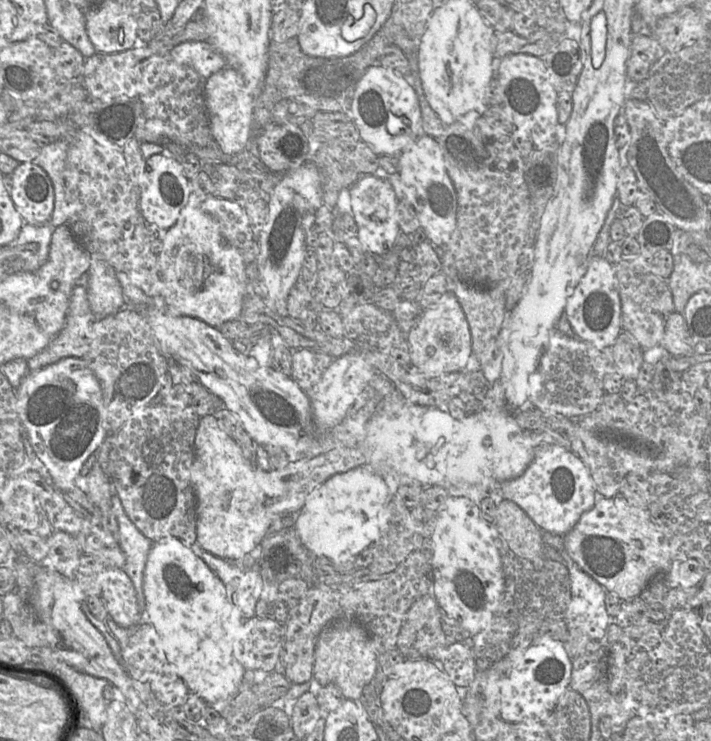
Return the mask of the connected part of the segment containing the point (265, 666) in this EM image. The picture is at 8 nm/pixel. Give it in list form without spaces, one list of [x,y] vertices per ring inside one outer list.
[[[257,615],[244,621],[235,638],[233,652],[245,671],[261,669],[272,672],[281,664],[281,652],[284,644],[284,628],[274,618],[260,618]]]

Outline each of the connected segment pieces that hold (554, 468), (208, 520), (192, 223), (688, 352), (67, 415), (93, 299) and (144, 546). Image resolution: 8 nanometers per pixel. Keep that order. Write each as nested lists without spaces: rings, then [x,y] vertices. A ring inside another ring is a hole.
[[[549,444],[539,445],[531,463],[514,479],[492,485],[455,485],[447,490],[451,496],[468,498],[477,505],[496,493],[499,499],[519,506],[542,531],[560,536],[567,534],[599,498],[585,463],[571,450]]]
[[[209,414],[202,416],[194,442],[194,460],[191,481],[196,494],[197,543],[205,551],[227,561],[239,560],[250,554],[268,534],[268,528],[276,517],[297,514],[307,497],[331,476],[367,465],[367,458],[359,447],[336,445],[331,450],[314,457],[300,458],[283,469],[263,471],[250,463],[240,447],[225,432],[218,420]]]
[[[186,205],[176,223],[166,230],[161,244],[157,269],[161,280],[161,302],[166,310],[200,319],[217,328],[240,317],[247,293],[246,266],[240,252],[225,242],[217,222],[209,214],[197,206]]]
[[[674,311],[669,315],[660,345],[667,354],[674,357],[691,356],[695,354],[693,340],[682,313]]]
[[[66,357],[62,358],[59,361],[50,364],[42,369],[36,371],[29,371],[28,374],[24,377],[21,384],[17,389],[15,389],[16,395],[16,403],[15,408],[18,416],[21,420],[21,423],[26,430],[29,441],[32,445],[32,448],[39,458],[39,460],[44,464],[47,468],[52,482],[55,488],[63,491],[70,490],[73,486],[75,486],[75,478],[78,476],[80,469],[84,463],[84,461],[92,454],[96,454],[96,451],[107,438],[107,414],[104,406],[102,391],[100,387],[100,383],[98,379],[95,377],[87,362],[75,357]]]
[[[91,256],[87,274],[88,302],[95,315],[107,316],[128,307],[116,271],[106,261]]]
[[[116,493],[112,494],[111,507],[119,525],[119,545],[125,555],[123,570],[131,579],[140,609],[145,614],[144,570],[153,543],[128,518]]]

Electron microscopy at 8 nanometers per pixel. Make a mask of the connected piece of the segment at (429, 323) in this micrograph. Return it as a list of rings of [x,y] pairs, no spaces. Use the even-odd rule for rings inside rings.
[[[445,292],[432,306],[424,309],[418,322],[406,334],[411,366],[427,378],[440,378],[452,372],[465,371],[472,354],[472,339],[464,311],[451,292]]]

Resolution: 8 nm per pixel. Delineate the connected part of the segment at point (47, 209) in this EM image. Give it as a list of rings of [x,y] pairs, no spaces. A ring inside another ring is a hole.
[[[32,162],[20,163],[6,178],[7,191],[24,223],[49,222],[54,208],[54,189],[47,173]]]

